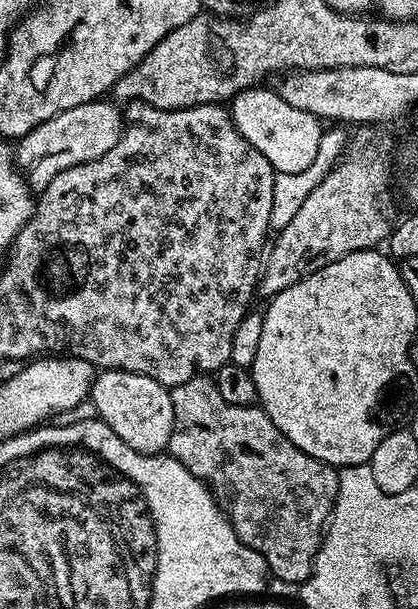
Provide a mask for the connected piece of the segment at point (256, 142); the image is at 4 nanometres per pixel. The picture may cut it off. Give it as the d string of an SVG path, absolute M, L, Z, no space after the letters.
M265 85L243 89L229 103L233 126L245 141L269 163L276 174L299 174L315 161L324 128L320 118L287 103L274 88Z

